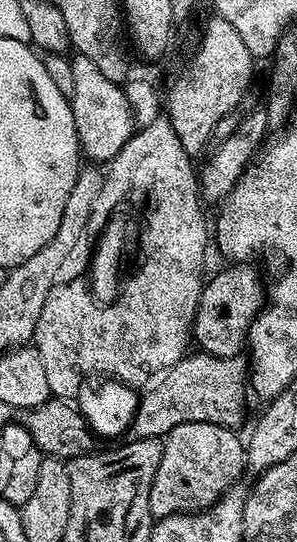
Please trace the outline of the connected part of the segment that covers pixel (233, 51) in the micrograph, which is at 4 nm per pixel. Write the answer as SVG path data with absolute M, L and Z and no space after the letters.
M212 16L204 26L200 47L173 80L168 94L166 90L166 116L170 124L174 124L174 132L178 132L178 140L182 140L182 148L186 148L188 154L199 155L199 150L211 143L218 120L241 105L253 85L252 65L252 53L242 44L242 36L230 28L225 18Z

